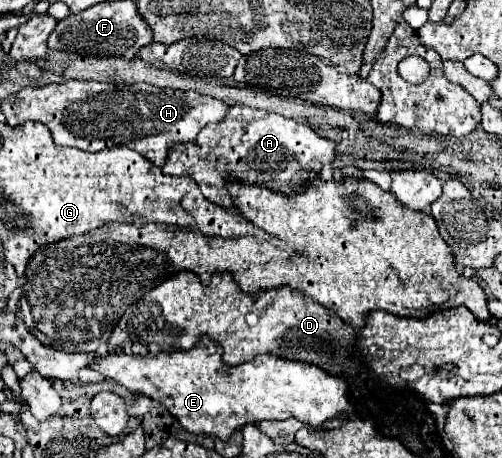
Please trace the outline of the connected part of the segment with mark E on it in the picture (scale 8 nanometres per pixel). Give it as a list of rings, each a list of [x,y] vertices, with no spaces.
[[[200,337],[190,351],[160,351],[158,355],[148,353],[146,357],[116,349],[104,357],[96,357],[88,367],[130,391],[160,401],[186,431],[206,433],[222,441],[228,441],[238,427],[264,419],[282,421],[294,417],[312,427],[320,427],[340,413],[352,411],[346,393],[348,387],[340,377],[310,363],[286,361],[270,353],[228,367],[222,363],[222,347],[210,337]]]

